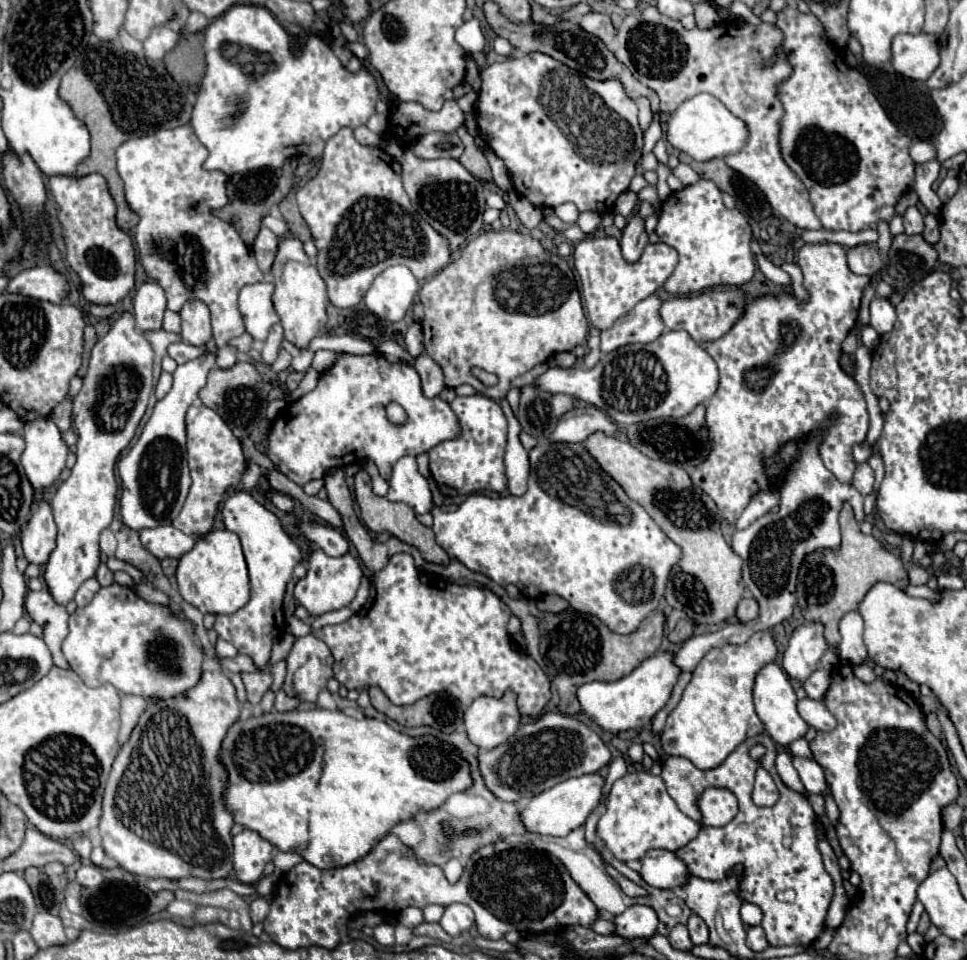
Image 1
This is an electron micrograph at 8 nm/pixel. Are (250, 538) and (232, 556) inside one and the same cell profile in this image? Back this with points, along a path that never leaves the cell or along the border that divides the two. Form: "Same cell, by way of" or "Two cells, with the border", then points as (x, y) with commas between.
Two cells, with the border (216, 616), (235, 613), (235, 611), (246, 606), (250, 599), (250, 579), (241, 540), (236, 533), (222, 526)

